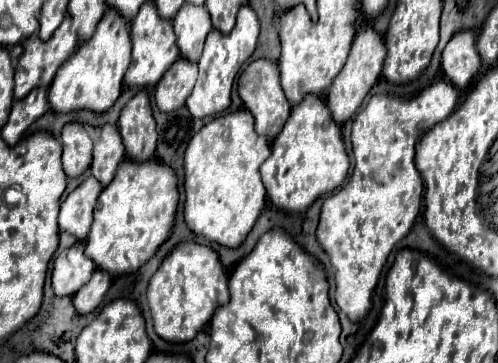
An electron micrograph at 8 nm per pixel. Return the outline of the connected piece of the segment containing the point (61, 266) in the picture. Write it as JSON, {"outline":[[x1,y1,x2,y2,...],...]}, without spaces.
{"outline":[[76,242,54,260,52,288,56,296,76,294,78,288,82,288,96,270,96,264,84,254,84,248,86,242]]}

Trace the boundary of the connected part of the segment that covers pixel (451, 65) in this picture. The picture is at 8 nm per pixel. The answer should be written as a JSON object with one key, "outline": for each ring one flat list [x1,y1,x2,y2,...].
{"outline":[[456,32,442,52,442,72,456,88,466,88,480,72,480,56,476,52,474,32]]}

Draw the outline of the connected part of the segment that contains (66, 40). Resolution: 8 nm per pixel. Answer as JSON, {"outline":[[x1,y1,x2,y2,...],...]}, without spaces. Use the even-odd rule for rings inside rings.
{"outline":[[66,16,62,20,62,26,58,26,58,30,52,34,50,40,42,42,38,38,28,38,22,42,22,56,18,58,16,64,16,72,14,72,14,96,20,100,24,98,32,88,40,88,40,86,50,86,56,70,60,68,60,64,70,58,70,54,74,54,78,46,78,38,76,32,72,30,72,18]]}

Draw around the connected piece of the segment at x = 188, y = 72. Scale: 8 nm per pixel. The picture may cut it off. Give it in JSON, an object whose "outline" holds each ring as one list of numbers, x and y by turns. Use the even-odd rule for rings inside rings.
{"outline":[[180,56,156,84,154,96,158,108,162,112,172,112,184,106,186,98,194,88,196,76,198,76,198,64]]}

